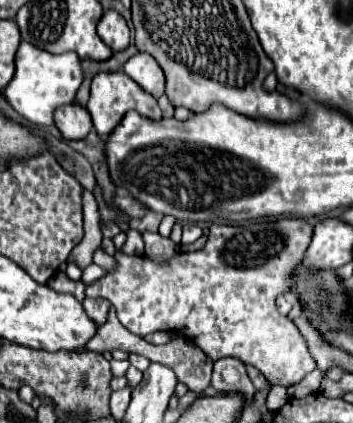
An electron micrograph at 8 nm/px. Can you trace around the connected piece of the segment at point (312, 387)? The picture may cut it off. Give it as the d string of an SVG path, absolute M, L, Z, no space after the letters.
M316 368L308 376L304 376L298 384L290 386L288 388L288 396L290 398L304 398L308 394L316 394L320 390L320 380L322 380L322 372Z

